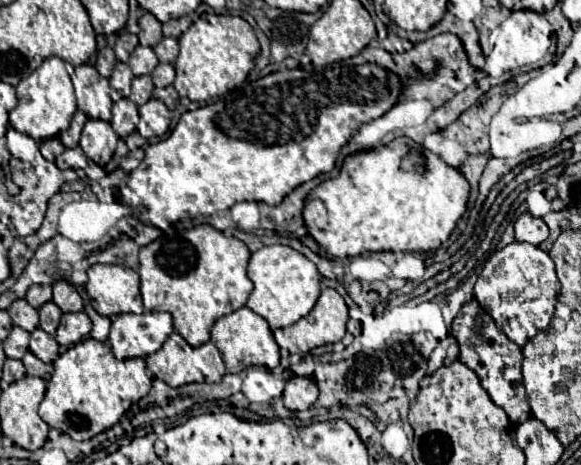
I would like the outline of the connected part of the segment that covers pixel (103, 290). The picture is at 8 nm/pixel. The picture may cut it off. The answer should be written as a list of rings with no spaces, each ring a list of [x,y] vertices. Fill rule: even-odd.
[[[94,264],[92,268],[88,268],[86,292],[92,298],[92,308],[102,316],[144,312],[140,278],[128,266]]]

